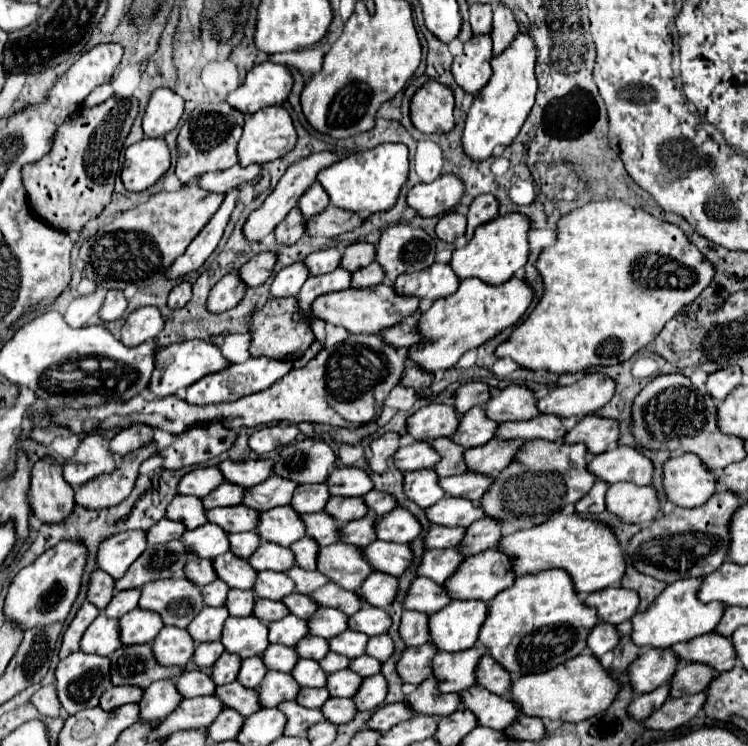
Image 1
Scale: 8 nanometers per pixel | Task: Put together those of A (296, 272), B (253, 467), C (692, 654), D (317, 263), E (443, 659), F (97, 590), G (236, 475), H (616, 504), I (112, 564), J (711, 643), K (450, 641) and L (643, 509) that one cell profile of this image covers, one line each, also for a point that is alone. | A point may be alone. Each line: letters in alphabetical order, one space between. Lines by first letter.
A
B G
C J
D
E
F
H L
I
K

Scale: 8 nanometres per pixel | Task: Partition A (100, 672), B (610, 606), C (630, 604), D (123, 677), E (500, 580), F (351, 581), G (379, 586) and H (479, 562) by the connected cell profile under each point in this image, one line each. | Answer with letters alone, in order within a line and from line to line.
A
B C
D
E H
F
G

